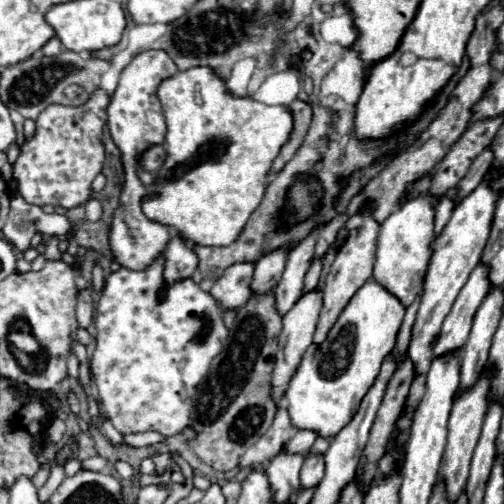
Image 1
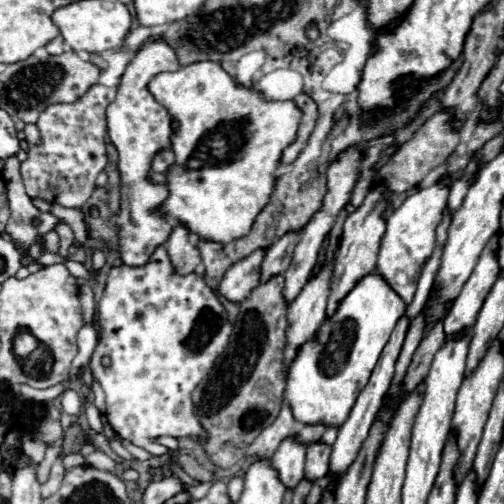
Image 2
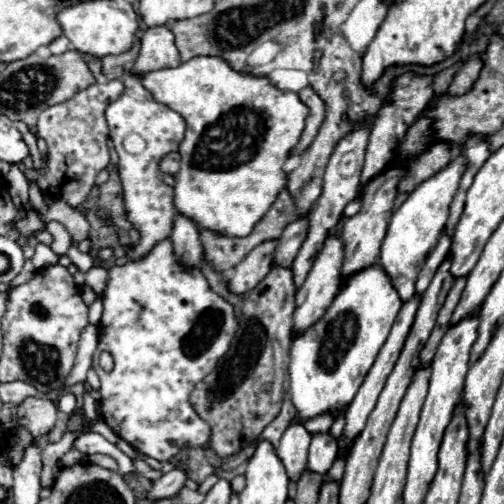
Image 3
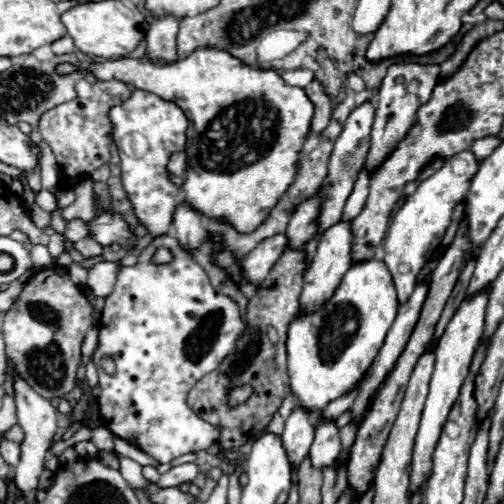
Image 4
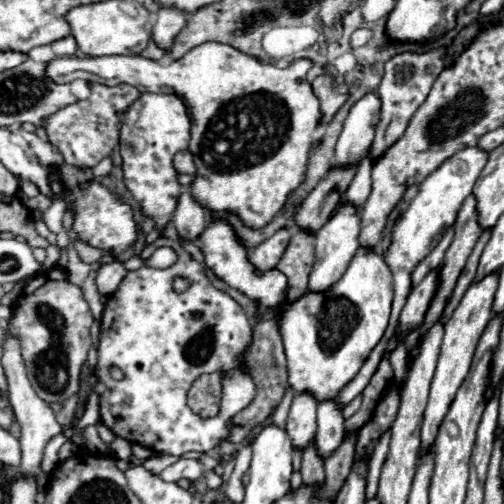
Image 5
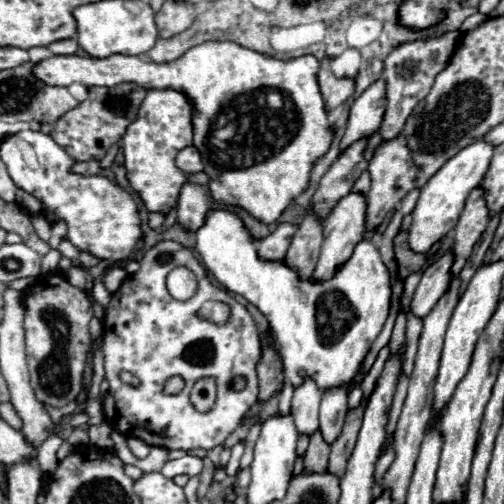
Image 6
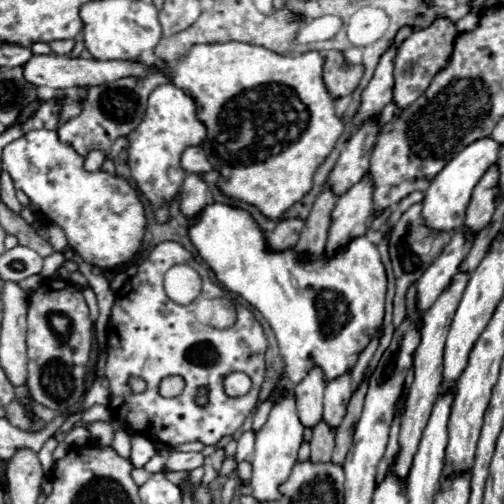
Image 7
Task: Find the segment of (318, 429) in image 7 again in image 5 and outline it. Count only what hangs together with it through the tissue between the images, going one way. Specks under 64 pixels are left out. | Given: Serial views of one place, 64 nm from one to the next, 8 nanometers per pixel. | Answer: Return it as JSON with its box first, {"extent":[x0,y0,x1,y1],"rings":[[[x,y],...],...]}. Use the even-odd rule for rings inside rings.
{"extent":[300,442,324,484],"rings":[[[314,442],[304,450],[300,472],[302,472],[304,484],[322,484],[324,480],[324,458],[318,454],[318,448]]]}

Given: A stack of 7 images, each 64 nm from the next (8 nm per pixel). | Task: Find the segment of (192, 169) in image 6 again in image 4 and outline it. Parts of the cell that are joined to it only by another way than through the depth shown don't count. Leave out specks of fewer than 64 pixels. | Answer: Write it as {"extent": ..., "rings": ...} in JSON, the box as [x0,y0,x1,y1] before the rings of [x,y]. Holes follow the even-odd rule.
{"extent":[168,152,188,176],"rings":[[[176,152],[170,156],[170,162],[168,162],[168,172],[174,174],[174,176],[184,176],[184,172],[188,170],[188,158],[186,158],[186,152]]]}

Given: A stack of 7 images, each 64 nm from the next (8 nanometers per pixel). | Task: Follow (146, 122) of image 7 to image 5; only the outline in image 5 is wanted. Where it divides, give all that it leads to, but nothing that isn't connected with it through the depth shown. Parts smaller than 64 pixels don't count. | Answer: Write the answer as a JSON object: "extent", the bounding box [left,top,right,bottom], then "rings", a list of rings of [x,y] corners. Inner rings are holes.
{"extent":[120,94,190,228],"rings":[[[140,94],[140,98],[128,108],[128,112],[120,114],[122,118],[122,130],[120,130],[120,154],[122,154],[122,168],[124,168],[124,182],[126,188],[132,192],[132,196],[140,202],[142,212],[146,216],[152,216],[156,220],[156,228],[164,228],[178,204],[178,196],[182,192],[182,186],[178,182],[178,172],[172,168],[172,158],[176,152],[188,148],[190,140],[190,116],[186,110],[184,100],[180,96],[162,96],[162,94]]]}

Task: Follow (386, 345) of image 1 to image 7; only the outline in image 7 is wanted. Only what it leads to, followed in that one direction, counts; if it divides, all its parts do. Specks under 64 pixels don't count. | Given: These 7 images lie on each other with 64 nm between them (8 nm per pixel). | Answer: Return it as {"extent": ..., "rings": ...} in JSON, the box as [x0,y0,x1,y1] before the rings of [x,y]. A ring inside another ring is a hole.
{"extent":[188,202,386,384],"rings":[[[212,202],[202,208],[188,224],[190,240],[202,260],[214,270],[216,278],[230,290],[240,294],[252,308],[256,308],[270,324],[276,334],[280,354],[286,362],[288,380],[298,384],[308,370],[320,366],[326,380],[332,380],[346,370],[350,370],[358,354],[366,348],[372,334],[378,332],[384,318],[384,298],[386,298],[386,272],[380,262],[378,248],[366,240],[366,236],[352,238],[346,246],[338,248],[330,258],[326,254],[312,256],[308,252],[296,252],[288,248],[284,252],[272,252],[266,246],[266,234],[256,224],[256,220],[244,210],[234,208],[224,202]]]}

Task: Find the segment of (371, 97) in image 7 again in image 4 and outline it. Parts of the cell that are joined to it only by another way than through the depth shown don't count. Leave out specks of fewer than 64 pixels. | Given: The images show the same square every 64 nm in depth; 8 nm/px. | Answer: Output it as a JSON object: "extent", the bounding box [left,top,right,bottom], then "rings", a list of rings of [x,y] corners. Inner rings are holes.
{"extent":[318,100,376,232],"rings":[[[366,100],[364,104],[360,104],[358,108],[352,110],[352,114],[348,116],[342,134],[338,136],[336,144],[334,144],[334,152],[330,158],[330,166],[328,166],[328,176],[324,180],[324,194],[326,200],[322,204],[320,216],[318,216],[318,232],[322,232],[324,228],[330,228],[332,224],[336,224],[342,218],[342,210],[344,210],[344,202],[352,192],[354,180],[358,176],[358,172],[362,170],[364,162],[366,162],[366,154],[370,148],[370,132],[372,132],[372,120],[376,116],[376,104],[372,100]]]}

